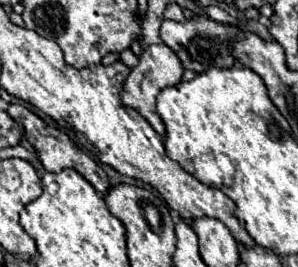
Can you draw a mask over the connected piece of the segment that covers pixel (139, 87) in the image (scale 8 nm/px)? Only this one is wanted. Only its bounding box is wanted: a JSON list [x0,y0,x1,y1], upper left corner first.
[122,45,184,135]

